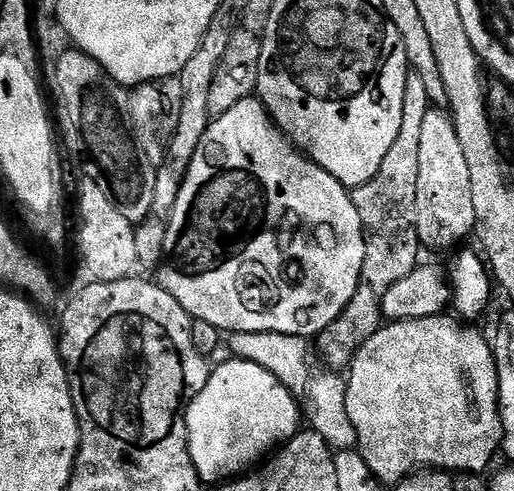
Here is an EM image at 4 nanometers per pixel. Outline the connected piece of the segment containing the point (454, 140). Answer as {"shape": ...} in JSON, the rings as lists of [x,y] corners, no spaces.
{"shape":[[[432,108],[424,120],[424,133],[420,136],[420,196],[418,197],[418,235],[423,247],[430,250],[450,250],[457,242],[475,233],[476,200],[472,172],[468,170],[468,156],[464,156],[464,147],[460,144],[460,136],[454,127],[453,117],[442,108]]]}

